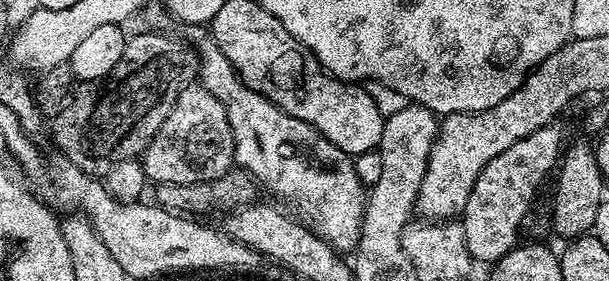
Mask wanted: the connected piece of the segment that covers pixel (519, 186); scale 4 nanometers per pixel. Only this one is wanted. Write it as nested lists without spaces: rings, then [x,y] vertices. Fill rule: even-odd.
[[[551,123],[538,127],[526,139],[518,139],[514,147],[502,151],[478,175],[478,183],[474,183],[474,191],[470,191],[470,199],[466,199],[466,207],[462,214],[462,224],[466,231],[466,247],[470,247],[473,262],[501,261],[509,251],[518,244],[516,232],[520,224],[528,217],[532,209],[532,200],[544,181],[548,172],[557,168],[562,157],[559,124]]]

